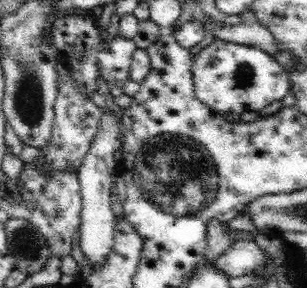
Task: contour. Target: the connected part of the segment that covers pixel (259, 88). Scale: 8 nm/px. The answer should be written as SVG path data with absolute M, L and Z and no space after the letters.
M215 38L198 54L192 55L191 71L197 98L213 111L259 111L281 100L291 87L289 74L274 56L255 46L231 43Z

